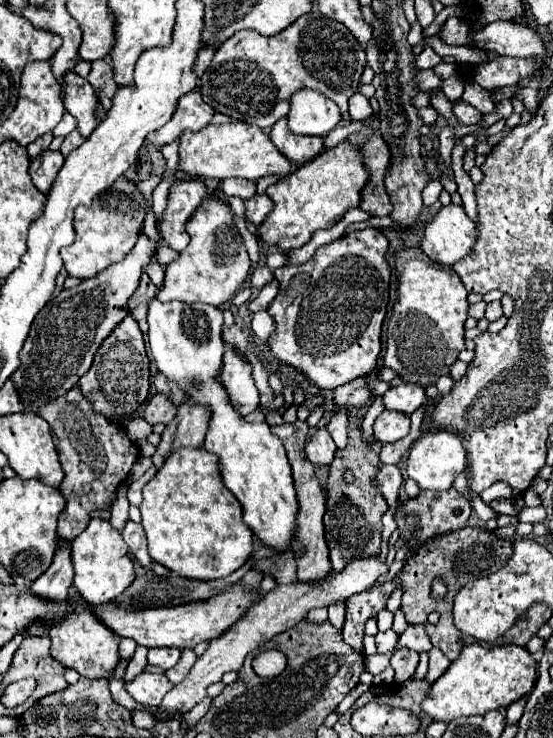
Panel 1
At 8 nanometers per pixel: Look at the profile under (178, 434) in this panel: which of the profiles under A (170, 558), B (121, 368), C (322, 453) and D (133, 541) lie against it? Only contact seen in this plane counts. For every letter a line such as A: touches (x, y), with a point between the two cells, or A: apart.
A: touches (175, 450)
B: apart
C: apart
D: apart

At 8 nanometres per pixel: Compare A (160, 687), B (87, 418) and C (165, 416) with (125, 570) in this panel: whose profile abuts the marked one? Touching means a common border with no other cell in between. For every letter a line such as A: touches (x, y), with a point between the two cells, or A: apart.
A: apart
B: touches (82, 531)
C: apart

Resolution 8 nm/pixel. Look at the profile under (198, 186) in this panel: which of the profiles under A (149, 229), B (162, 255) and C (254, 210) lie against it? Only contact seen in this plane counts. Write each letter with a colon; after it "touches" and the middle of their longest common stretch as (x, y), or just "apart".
A: touches (159, 231)
B: touches (169, 246)
C: apart

